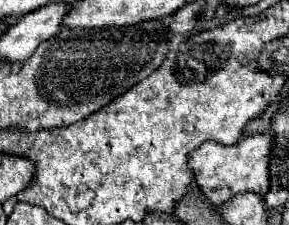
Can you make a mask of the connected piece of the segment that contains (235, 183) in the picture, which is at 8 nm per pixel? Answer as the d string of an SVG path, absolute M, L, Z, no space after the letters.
M271 133L267 135L255 135L247 137L231 147L223 147L215 141L199 145L195 151L189 153L189 169L193 173L193 179L197 187L203 191L205 199L221 205L221 201L231 199L237 193L257 193L265 195L269 189L269 177L267 177L267 165L269 165L269 151L273 145Z

